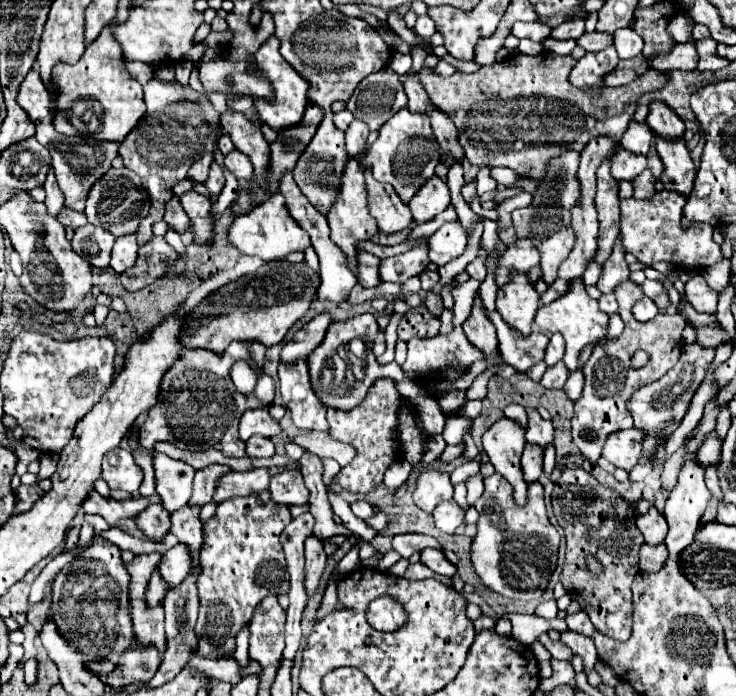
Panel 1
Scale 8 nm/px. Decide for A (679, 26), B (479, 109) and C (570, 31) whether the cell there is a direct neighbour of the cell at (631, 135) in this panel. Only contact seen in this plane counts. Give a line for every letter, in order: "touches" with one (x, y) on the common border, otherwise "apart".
A: apart
B: touches (623, 132)
C: apart

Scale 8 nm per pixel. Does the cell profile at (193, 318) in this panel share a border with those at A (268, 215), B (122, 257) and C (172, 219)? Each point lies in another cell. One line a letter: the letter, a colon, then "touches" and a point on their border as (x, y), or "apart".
A: touches (275, 260)
B: apart
C: apart

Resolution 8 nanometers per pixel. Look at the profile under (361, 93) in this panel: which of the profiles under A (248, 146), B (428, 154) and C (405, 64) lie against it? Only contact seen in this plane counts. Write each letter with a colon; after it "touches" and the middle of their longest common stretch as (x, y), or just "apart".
A: apart
B: touches (390, 117)
C: touches (393, 70)

